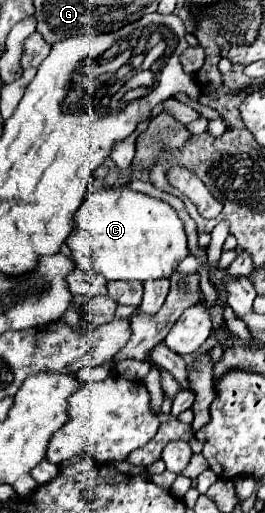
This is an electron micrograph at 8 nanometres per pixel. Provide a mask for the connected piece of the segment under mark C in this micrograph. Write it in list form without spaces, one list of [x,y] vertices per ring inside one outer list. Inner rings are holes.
[[[125,187],[91,193],[74,216],[75,229],[66,241],[83,271],[101,273],[107,281],[149,281],[169,277],[189,255],[183,221],[177,211],[155,197]]]

